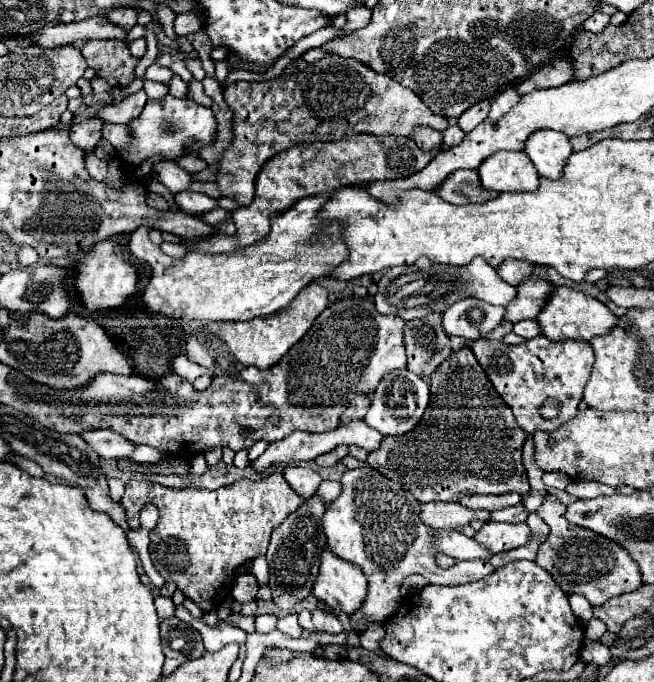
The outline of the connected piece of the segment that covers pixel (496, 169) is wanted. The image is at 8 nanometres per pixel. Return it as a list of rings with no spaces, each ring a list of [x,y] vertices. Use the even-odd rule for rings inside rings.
[[[495,152],[479,166],[481,186],[495,192],[533,192],[539,186],[539,174],[525,152]]]

